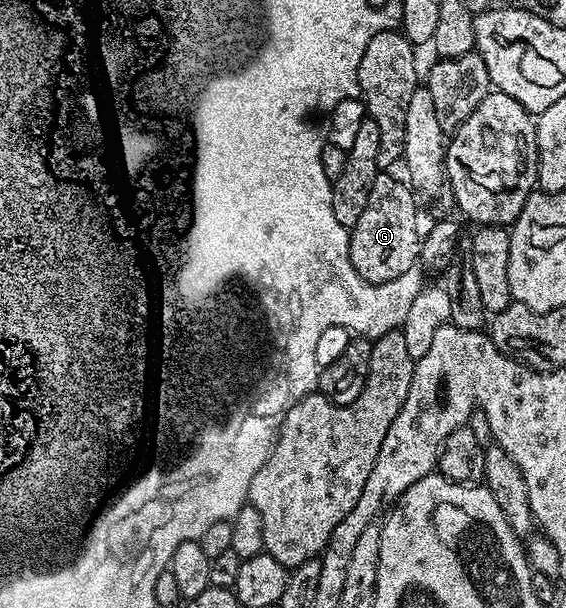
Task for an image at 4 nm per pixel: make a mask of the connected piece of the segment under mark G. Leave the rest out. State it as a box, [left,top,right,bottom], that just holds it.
[349,179,420,283]

